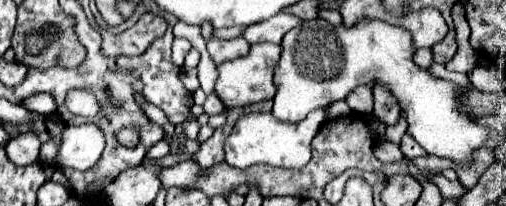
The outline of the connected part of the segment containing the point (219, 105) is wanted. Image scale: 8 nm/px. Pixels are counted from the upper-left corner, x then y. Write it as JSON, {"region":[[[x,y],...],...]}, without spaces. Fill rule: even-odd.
{"region":[[[209,94],[207,100],[205,100],[205,104],[203,104],[203,110],[205,110],[207,116],[213,116],[213,114],[221,114],[221,112],[225,110],[225,106],[223,106],[223,102],[219,100],[217,94]]]}

